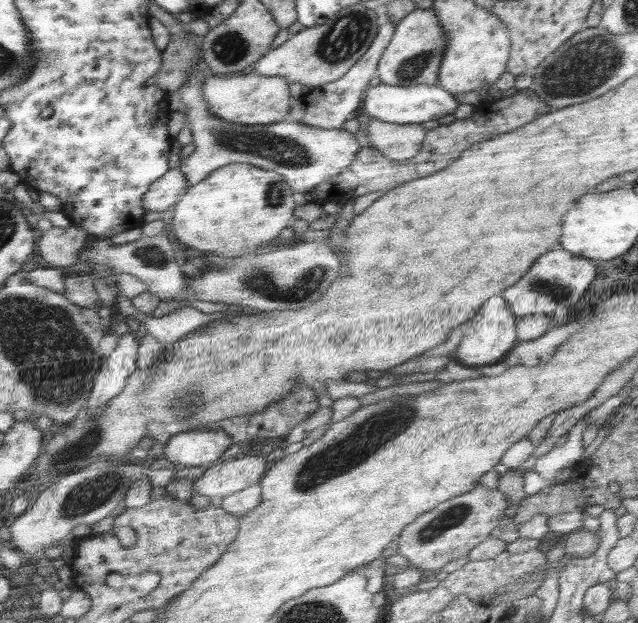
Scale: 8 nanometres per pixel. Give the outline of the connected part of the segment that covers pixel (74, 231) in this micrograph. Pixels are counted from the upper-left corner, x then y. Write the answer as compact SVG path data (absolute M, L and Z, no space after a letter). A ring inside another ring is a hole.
M74 225L68 228L53 226L40 236L38 252L42 262L50 267L72 267L80 261L78 256L87 236L86 230Z

